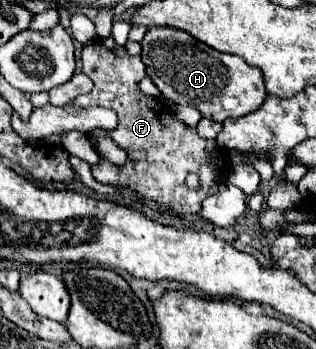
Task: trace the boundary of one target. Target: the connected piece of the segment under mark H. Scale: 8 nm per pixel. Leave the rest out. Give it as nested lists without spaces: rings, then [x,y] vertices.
[[[151,27],[145,33],[141,47],[141,59],[147,67],[147,75],[159,87],[161,95],[175,101],[175,105],[193,105],[211,121],[227,121],[247,115],[259,109],[267,97],[259,69],[247,65],[241,57],[211,49],[181,29]]]

